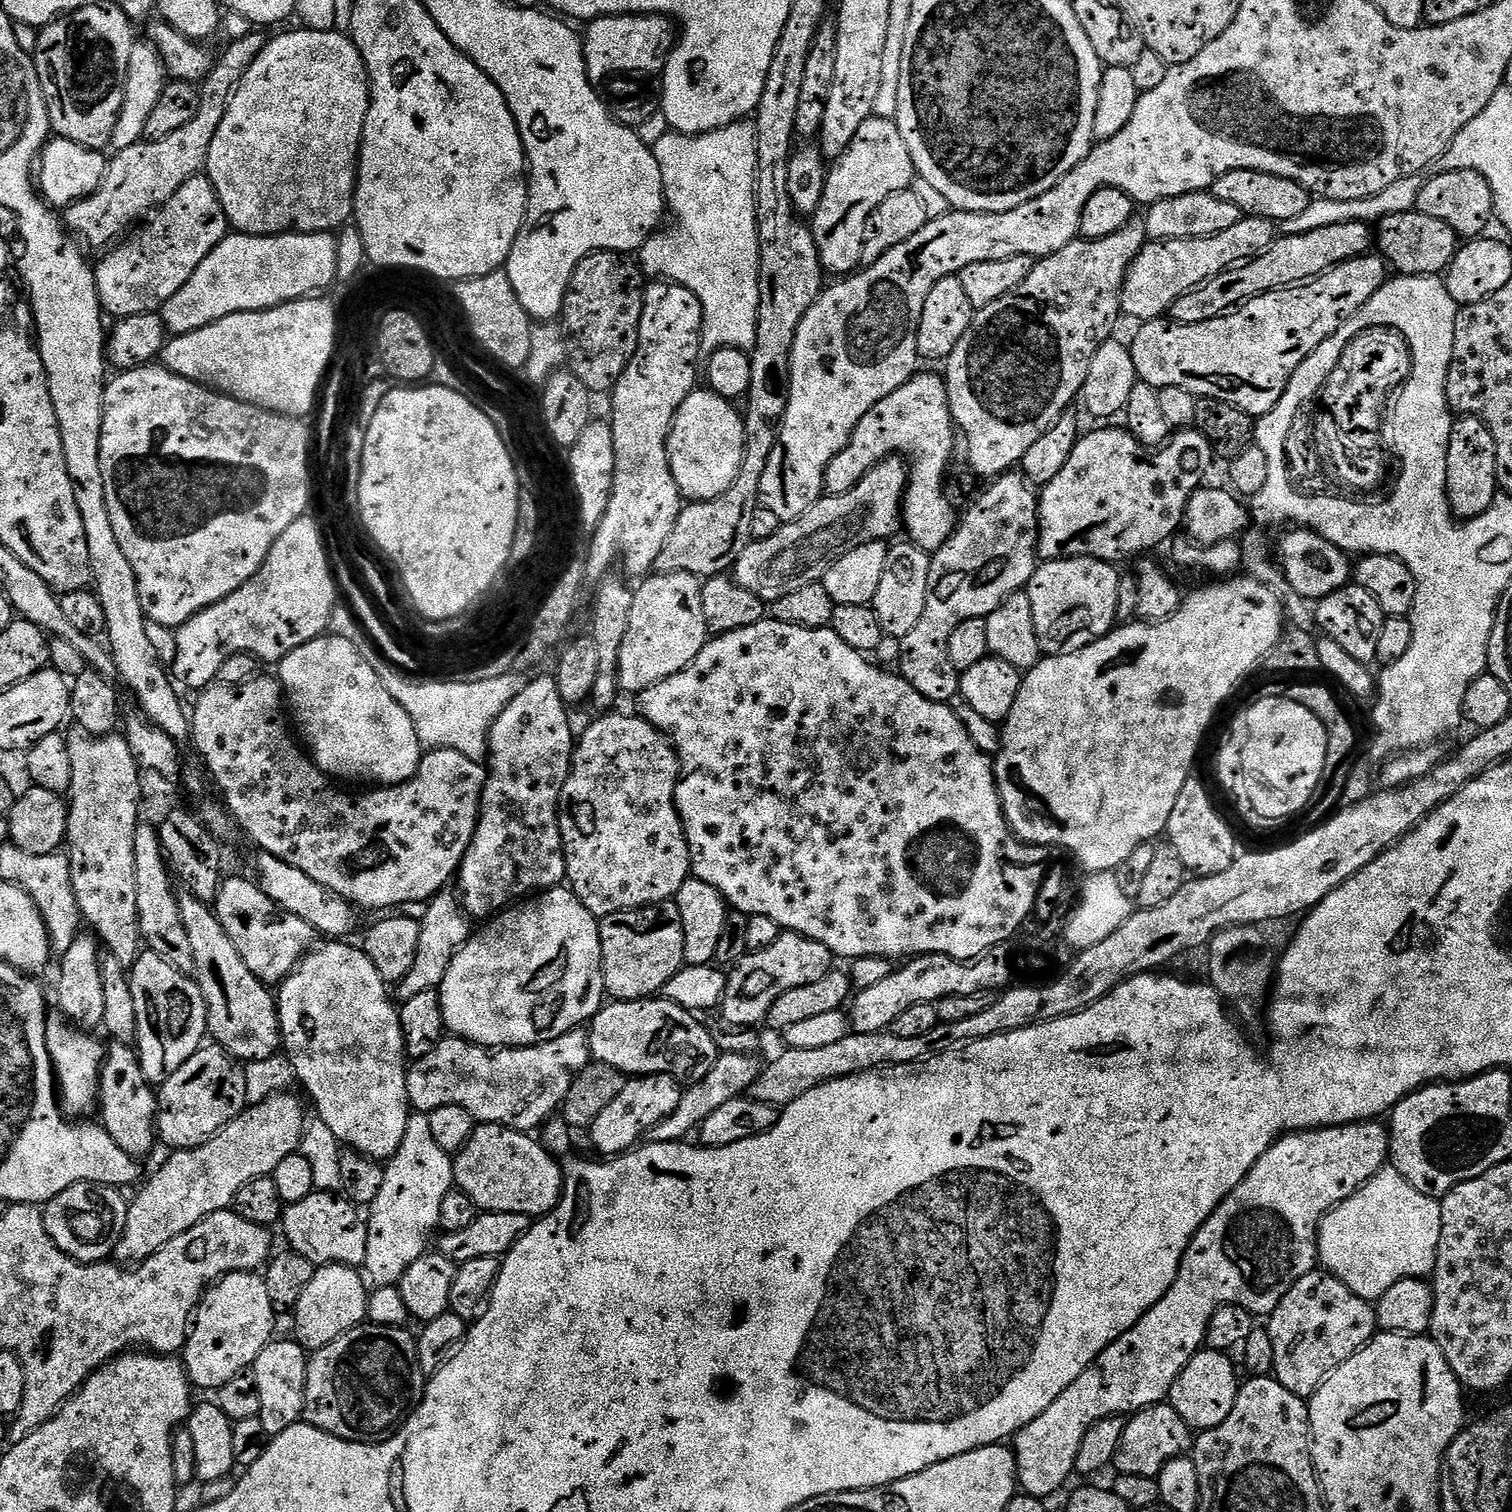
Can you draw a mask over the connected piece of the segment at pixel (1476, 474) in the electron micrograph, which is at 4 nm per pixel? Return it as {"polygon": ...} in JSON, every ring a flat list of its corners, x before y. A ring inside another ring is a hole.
{"polygon":[[1457,415,1448,428,1448,453,1446,454,1446,486,1453,516,1461,521,1473,520,1478,514,1492,508,1498,495,1496,471,1498,454,1494,434,1479,416]]}

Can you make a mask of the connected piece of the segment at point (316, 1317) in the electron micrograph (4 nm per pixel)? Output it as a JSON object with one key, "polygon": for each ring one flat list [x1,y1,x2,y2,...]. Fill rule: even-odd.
{"polygon":[[327,1264,324,1267,317,1267,314,1278,310,1278,310,1286,306,1286,294,1310,294,1339,303,1346,305,1353,311,1354,330,1346,330,1342,342,1338,342,1334,365,1323,370,1288,369,1285,364,1285,364,1280,359,1274,355,1267,346,1265]]}

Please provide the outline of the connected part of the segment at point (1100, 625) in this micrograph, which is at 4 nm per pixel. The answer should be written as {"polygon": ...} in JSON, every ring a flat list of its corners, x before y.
{"polygon":[[1079,556,1078,558,1066,558,1065,560,1045,560,1036,569,1036,573,1030,578,1027,586,1030,606,1034,610,1034,630,1038,630,1038,642,1040,651,1044,656,1061,656,1062,654,1074,654,1074,650,1082,650,1086,645,1093,644,1098,638,1102,638,1107,632,1117,627,1116,611,1118,610,1118,582,1121,573,1116,572,1117,565,1107,560,1095,560,1089,556]]}

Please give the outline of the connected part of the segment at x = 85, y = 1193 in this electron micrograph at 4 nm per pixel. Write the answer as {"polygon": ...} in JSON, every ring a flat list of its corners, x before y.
{"polygon":[[75,1184,43,1205,46,1234,50,1234,56,1248,81,1264,98,1264,115,1253,126,1226,129,1201,123,1191,106,1184]]}

